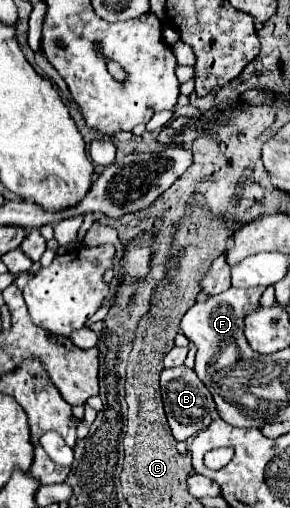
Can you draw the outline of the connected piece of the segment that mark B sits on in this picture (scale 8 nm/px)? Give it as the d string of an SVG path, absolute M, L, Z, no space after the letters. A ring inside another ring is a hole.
M187 366L163 370L161 372L161 396L163 396L163 404L165 404L167 422L171 426L175 440L179 440L179 442L187 440L211 424L213 412L215 412L215 402L213 402L211 392L207 390L207 386L197 378L195 370L187 368Z

